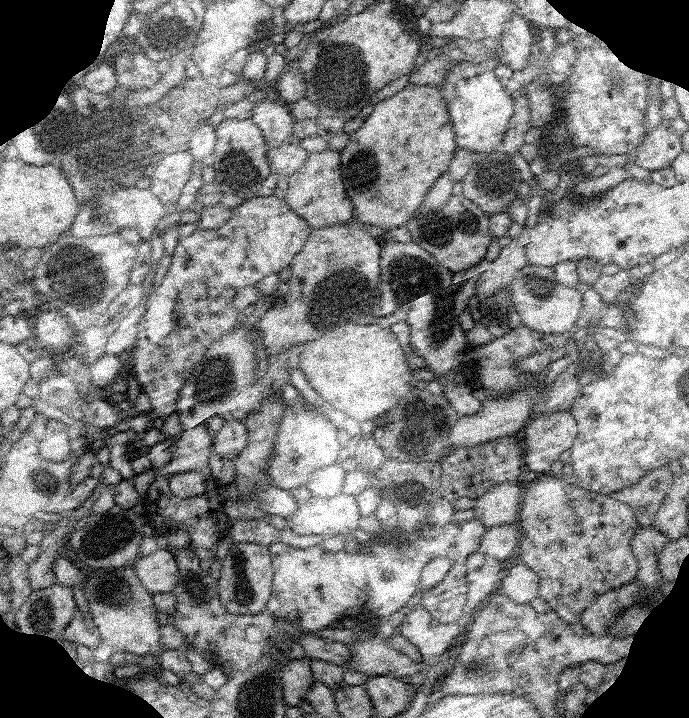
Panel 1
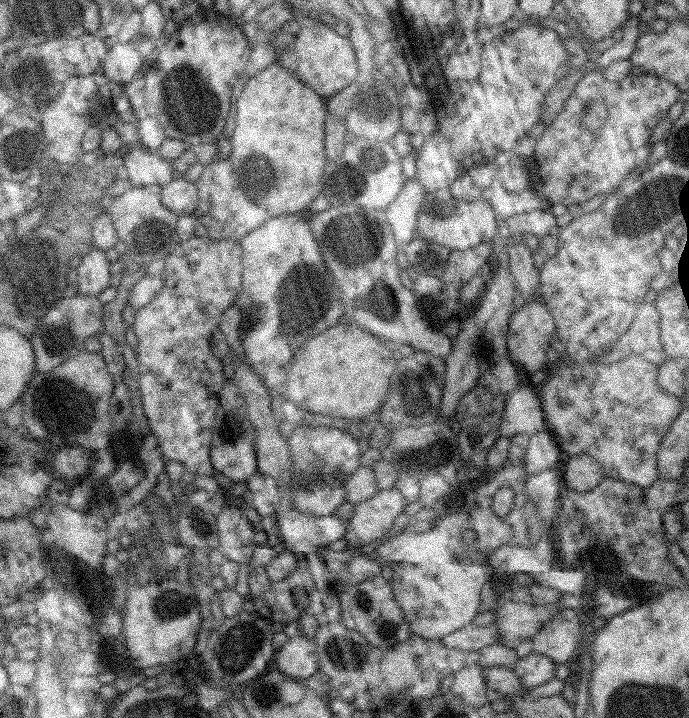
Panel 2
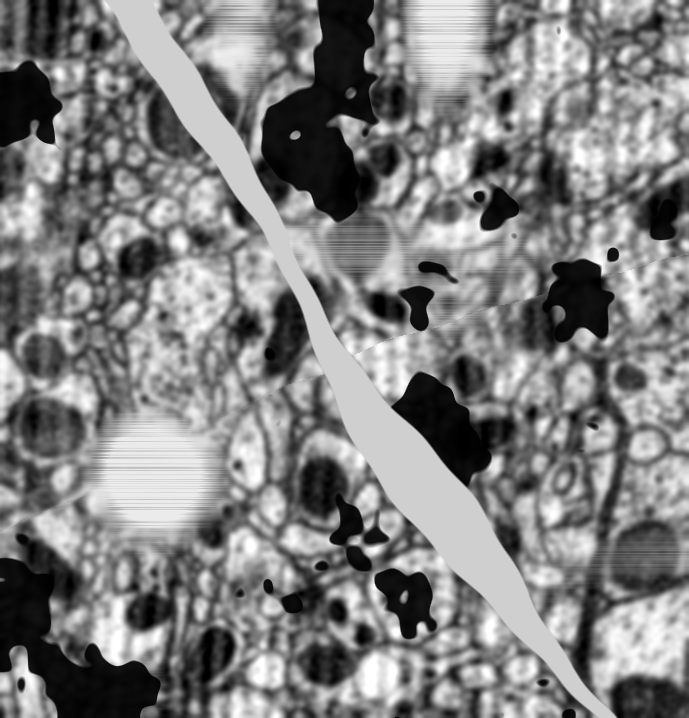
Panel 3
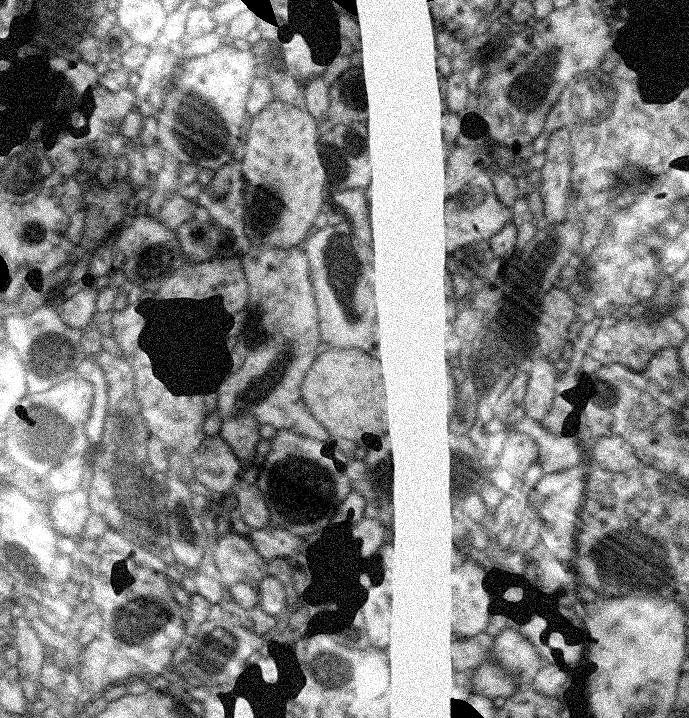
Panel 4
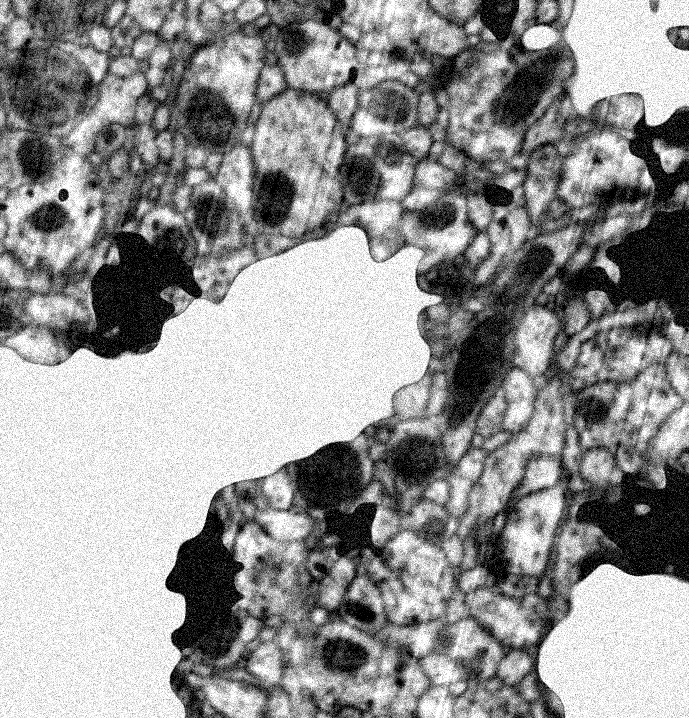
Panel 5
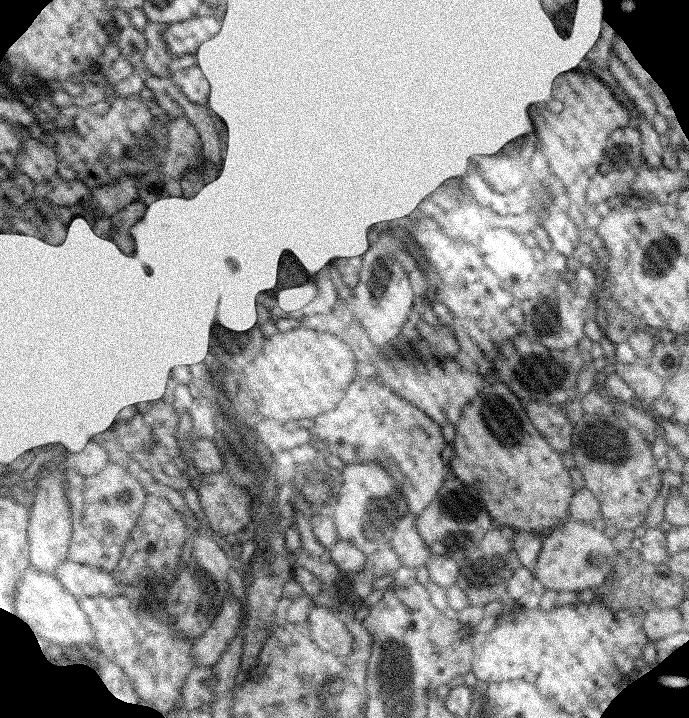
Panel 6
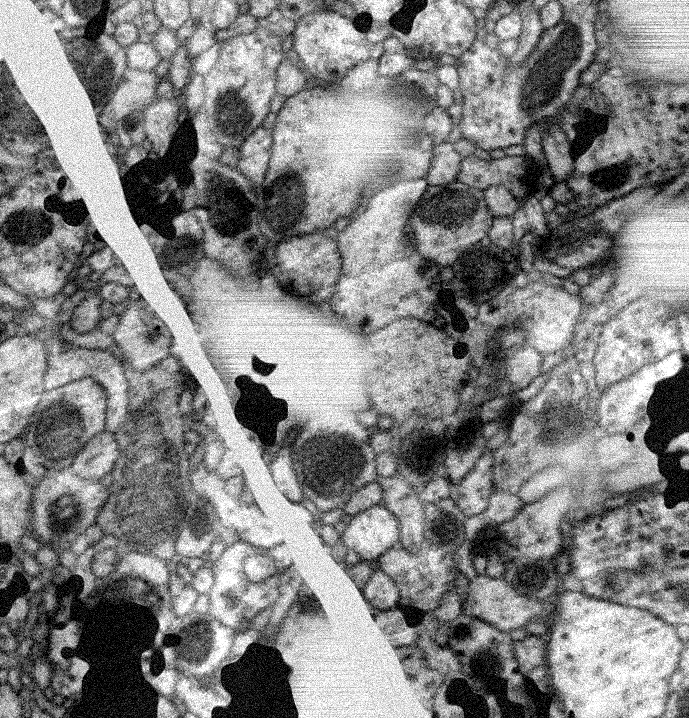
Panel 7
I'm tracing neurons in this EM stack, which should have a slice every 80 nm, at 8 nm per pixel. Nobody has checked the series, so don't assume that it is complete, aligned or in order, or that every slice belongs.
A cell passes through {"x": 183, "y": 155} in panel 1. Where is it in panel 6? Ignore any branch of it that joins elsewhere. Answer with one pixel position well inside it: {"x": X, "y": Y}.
{"x": 562, "y": 234}

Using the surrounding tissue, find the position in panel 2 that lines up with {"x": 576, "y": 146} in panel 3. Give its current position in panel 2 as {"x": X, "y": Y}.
{"x": 557, "y": 150}

